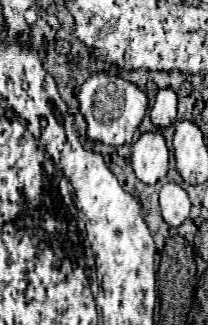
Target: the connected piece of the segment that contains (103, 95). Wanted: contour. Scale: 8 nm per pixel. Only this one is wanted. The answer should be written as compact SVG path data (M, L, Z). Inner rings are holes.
M106 72L92 74L82 84L78 100L80 100L80 112L84 114L84 120L88 124L86 126L88 140L110 146L122 146L128 140L132 142L132 136L138 130L148 106L148 98L142 90L138 90L138 86L122 80L120 76L110 76Z

